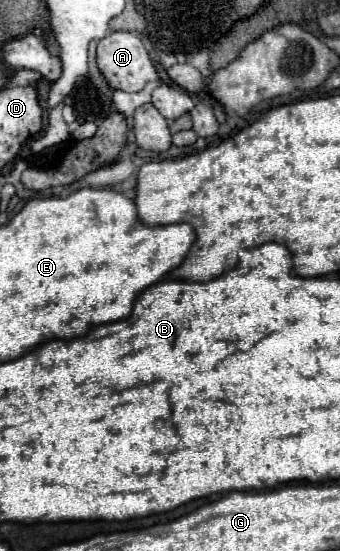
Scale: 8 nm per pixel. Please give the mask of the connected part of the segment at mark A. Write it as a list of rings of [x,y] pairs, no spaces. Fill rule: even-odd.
[[[124,31],[110,33],[102,41],[98,41],[98,67],[108,79],[110,87],[122,89],[122,91],[140,91],[148,81],[160,79],[140,37],[134,33],[124,33]]]

